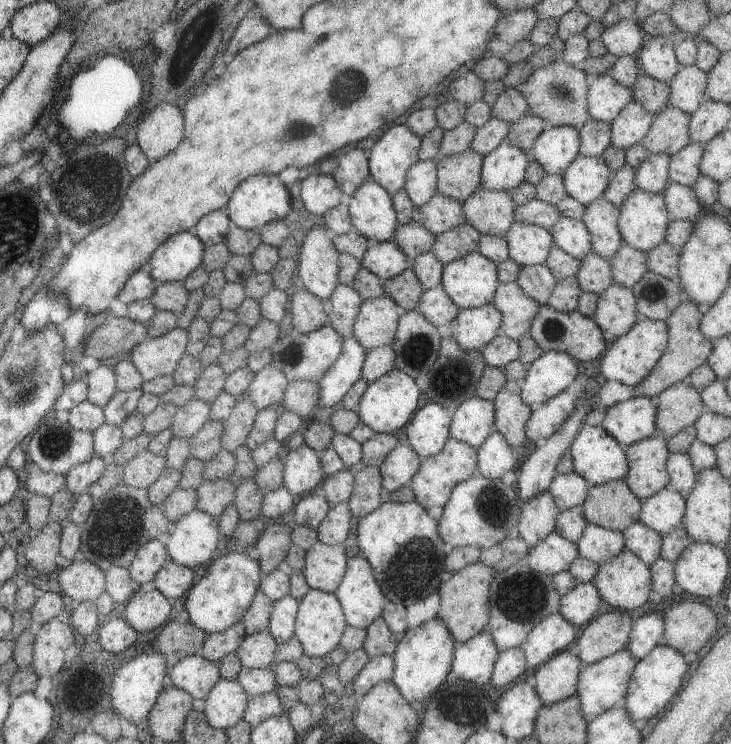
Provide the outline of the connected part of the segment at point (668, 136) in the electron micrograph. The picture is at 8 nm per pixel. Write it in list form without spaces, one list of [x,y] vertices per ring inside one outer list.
[[[666,106],[652,116],[651,126],[638,144],[649,153],[662,153],[669,157],[690,143],[687,126],[689,116],[681,110]]]

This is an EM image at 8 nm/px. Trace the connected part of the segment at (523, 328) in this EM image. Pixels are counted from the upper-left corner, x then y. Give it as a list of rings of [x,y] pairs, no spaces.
[[[515,281],[499,283],[490,304],[495,306],[502,319],[496,335],[513,341],[519,341],[528,333],[540,306],[539,302],[523,294]]]

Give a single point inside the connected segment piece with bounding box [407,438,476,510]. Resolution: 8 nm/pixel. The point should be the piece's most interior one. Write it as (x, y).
(436, 476)

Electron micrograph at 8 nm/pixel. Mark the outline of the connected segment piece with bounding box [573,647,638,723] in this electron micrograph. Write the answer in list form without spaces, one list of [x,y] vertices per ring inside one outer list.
[[[623,647],[623,650],[619,650],[619,652],[615,652],[598,662],[583,667],[581,672],[579,672],[577,682],[575,682],[573,696],[579,702],[579,714],[583,716],[583,720],[586,723],[591,722],[593,718],[596,718],[605,710],[623,701],[623,696],[627,692],[629,678],[631,678],[631,672],[637,662]]]

